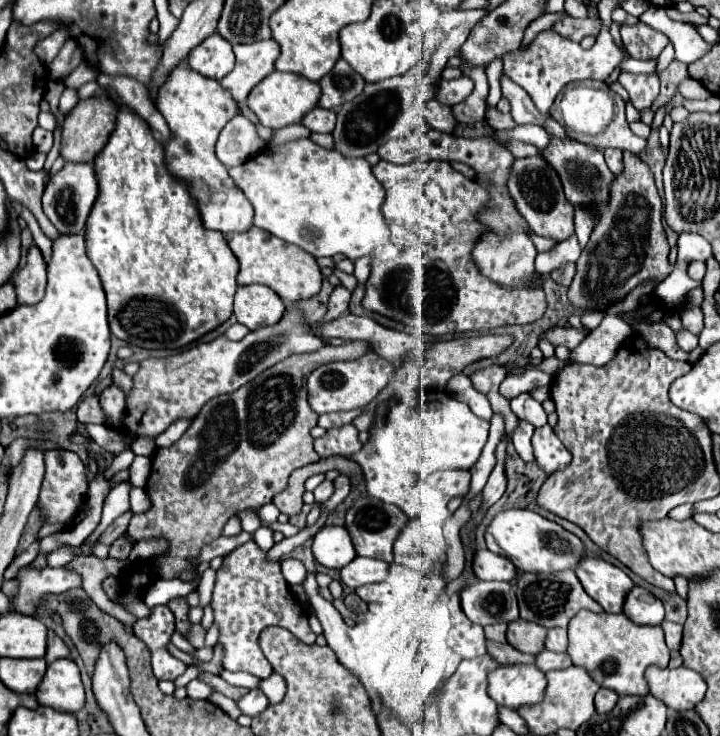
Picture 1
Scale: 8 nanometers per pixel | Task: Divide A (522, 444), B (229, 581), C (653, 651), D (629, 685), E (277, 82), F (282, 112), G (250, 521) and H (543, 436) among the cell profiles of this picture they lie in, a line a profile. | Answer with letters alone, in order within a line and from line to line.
A
B
C D
E F
G
H

